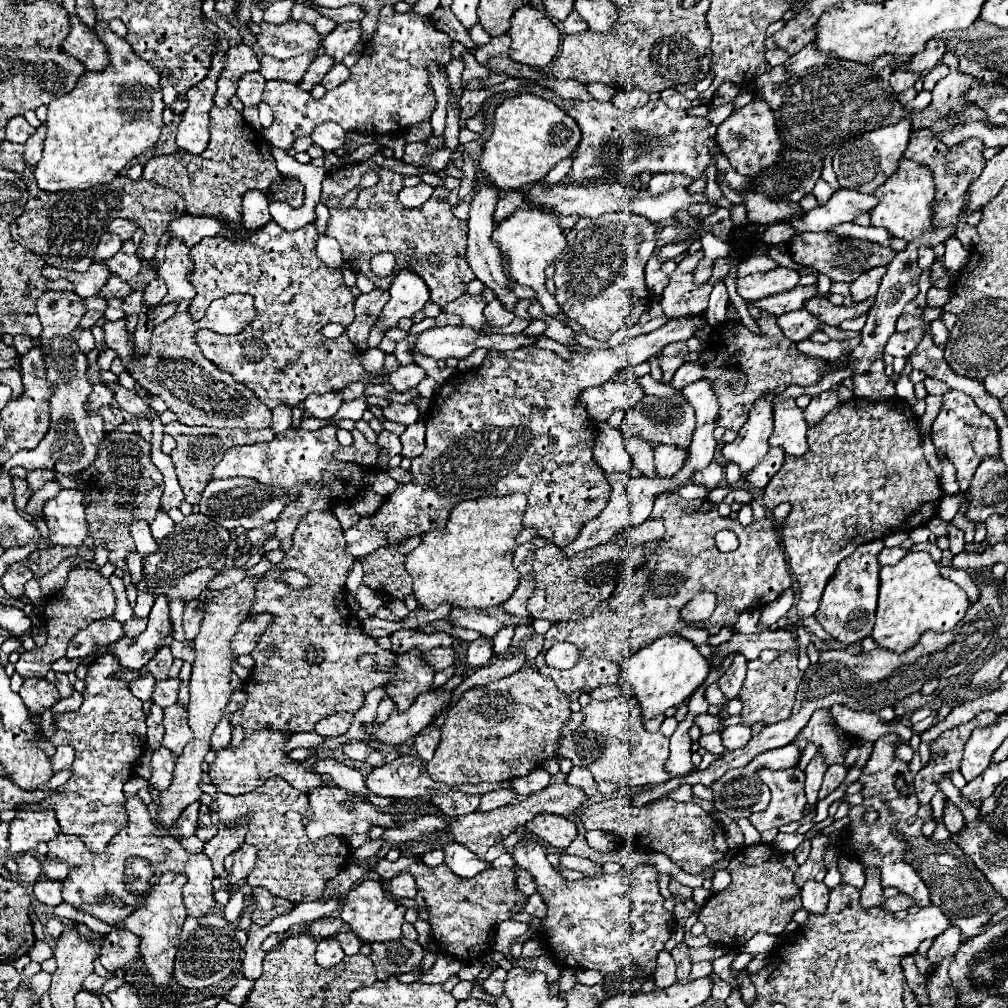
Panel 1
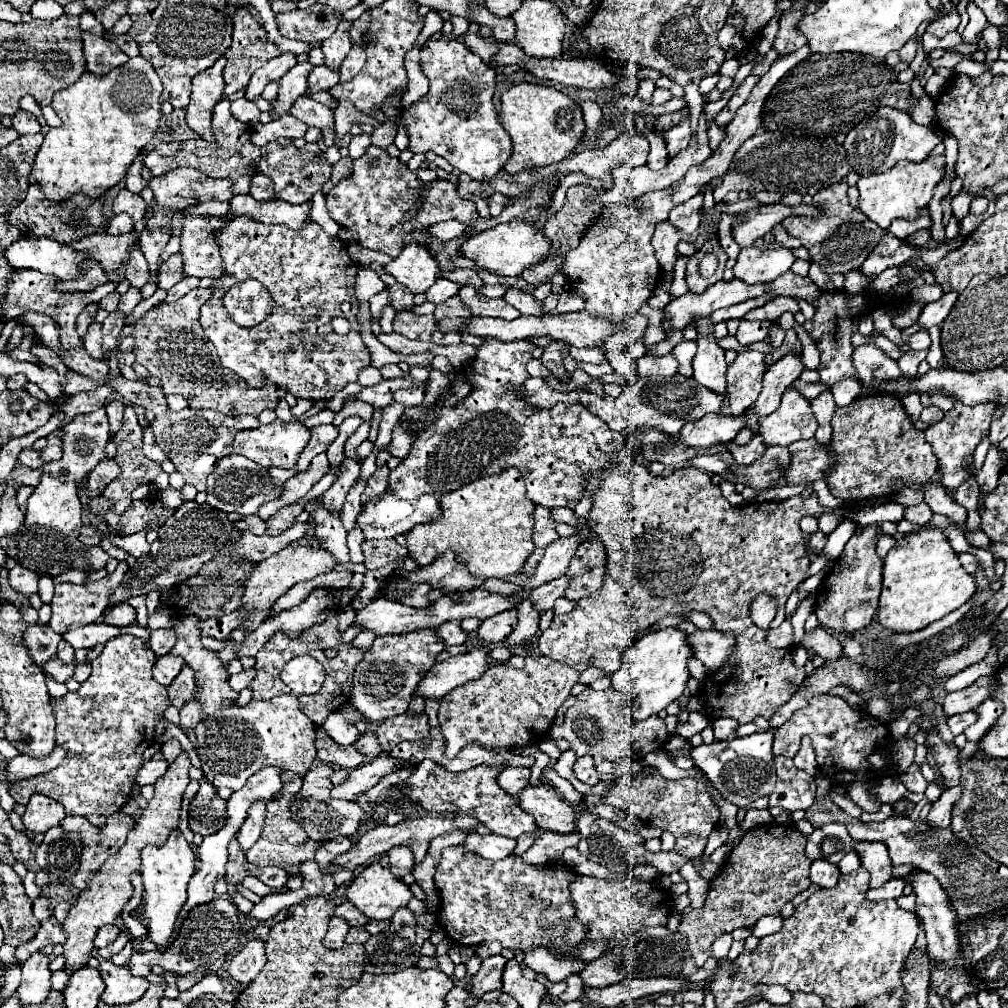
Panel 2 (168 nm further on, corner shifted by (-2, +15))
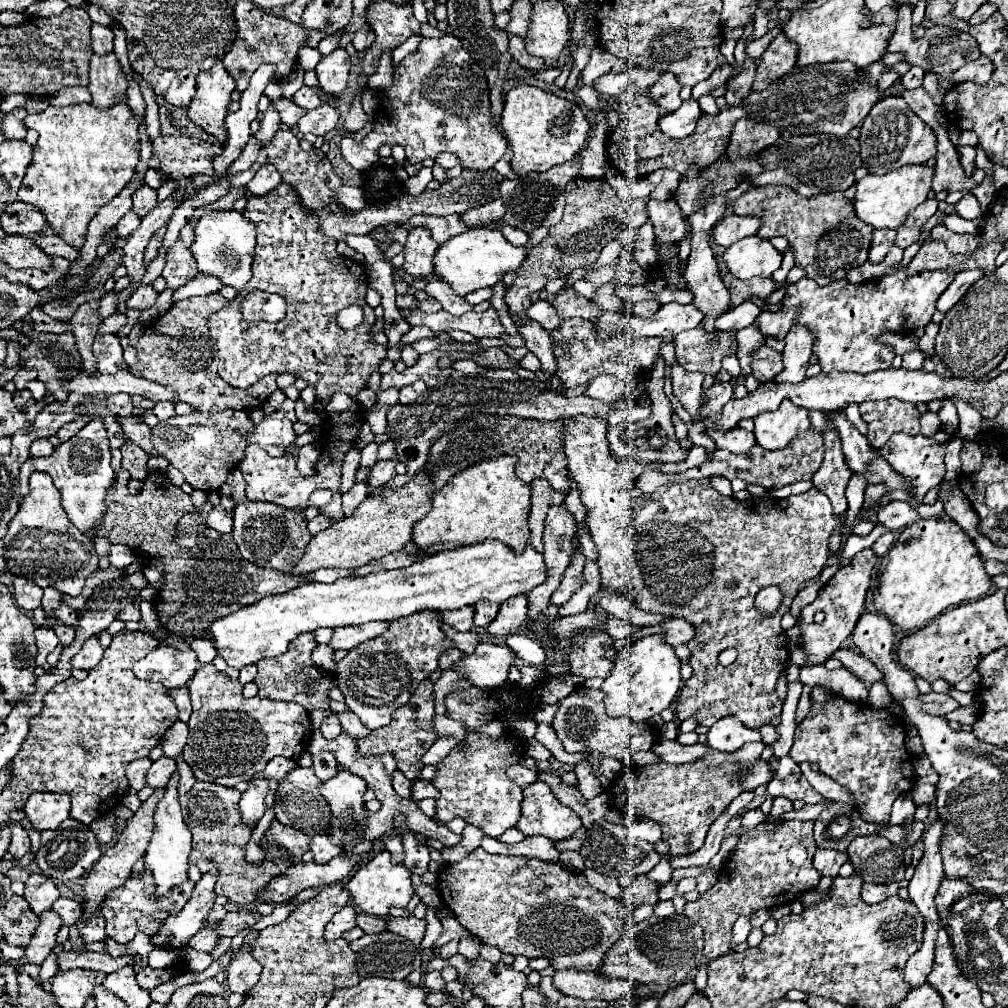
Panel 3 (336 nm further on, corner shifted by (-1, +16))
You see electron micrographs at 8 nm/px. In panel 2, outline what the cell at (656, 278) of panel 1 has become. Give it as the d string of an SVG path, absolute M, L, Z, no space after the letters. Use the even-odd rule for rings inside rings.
M669 221L659 223L655 227L651 245L653 245L655 257L657 257L657 261L665 273L673 273L673 267L677 261L677 249L675 247L677 247L679 239L681 239L679 231Z

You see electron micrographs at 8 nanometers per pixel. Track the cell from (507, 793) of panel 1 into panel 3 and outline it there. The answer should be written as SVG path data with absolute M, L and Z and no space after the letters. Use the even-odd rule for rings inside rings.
M512 764L512 766L508 768L508 776L510 776L518 786L522 786L522 788L538 780L538 776L534 776L534 772L536 772L536 770L530 770L530 768L522 766L522 764Z

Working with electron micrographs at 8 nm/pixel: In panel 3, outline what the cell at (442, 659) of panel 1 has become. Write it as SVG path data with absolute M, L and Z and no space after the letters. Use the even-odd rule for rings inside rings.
M474 606L460 608L458 612L442 612L442 620L460 632L468 632L474 626Z

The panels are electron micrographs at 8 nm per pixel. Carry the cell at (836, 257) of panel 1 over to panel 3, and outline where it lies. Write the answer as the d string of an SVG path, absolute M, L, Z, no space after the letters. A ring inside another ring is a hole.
M762 186L734 200L732 212L738 216L758 216L762 220L758 230L760 238L784 236L794 250L796 266L802 266L806 278L812 278L820 286L846 278L852 268L868 260L874 228L856 218L854 204L846 200L842 192L826 192L806 198L786 186Z

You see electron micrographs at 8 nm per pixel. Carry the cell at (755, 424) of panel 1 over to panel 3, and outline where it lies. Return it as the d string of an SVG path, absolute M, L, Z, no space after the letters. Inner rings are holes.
M792 326L786 336L784 346L784 370L776 376L776 382L800 382L804 380L808 360L812 356L814 346L814 332L802 326Z

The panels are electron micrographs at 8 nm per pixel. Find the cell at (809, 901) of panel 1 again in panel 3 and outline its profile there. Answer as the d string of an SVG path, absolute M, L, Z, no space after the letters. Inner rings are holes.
M818 848L816 856L814 856L814 868L822 874L822 876L838 876L840 866L848 860L846 852L836 852L836 850L826 850L826 848Z

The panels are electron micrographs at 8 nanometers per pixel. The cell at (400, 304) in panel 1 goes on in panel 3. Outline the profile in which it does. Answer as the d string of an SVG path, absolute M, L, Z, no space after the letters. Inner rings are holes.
M412 228L408 234L408 242L404 244L404 270L414 276L422 278L434 272L432 258L438 250L438 244L432 240L432 234L428 228Z

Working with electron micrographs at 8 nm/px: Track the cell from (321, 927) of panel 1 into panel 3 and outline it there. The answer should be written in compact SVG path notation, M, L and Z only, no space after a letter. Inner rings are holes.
M358 914L356 924L366 932L366 934L380 934L386 930L386 920L384 918L376 918L370 914Z

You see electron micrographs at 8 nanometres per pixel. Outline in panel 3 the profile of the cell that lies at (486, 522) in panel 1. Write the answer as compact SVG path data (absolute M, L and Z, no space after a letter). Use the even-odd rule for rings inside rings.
M496 456L496 458L482 460L474 466L458 472L458 476L454 476L454 480L450 480L450 484L446 484L442 488L442 492L434 494L434 506L428 512L428 516L424 516L422 520L418 520L418 524L414 524L412 540L418 544L418 548L426 550L428 546L438 544L438 542L456 542L456 544L470 546L470 544L478 544L482 540L494 538L494 540L508 544L514 552L522 554L528 544L528 538L530 538L528 512L530 512L532 488L530 488L530 484L524 484L516 476L516 472L514 472L516 462L518 462L516 456Z

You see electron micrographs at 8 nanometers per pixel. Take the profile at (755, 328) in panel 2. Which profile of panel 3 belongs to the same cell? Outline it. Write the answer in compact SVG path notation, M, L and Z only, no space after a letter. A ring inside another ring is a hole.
M906 268L896 270L890 276L882 276L878 280L850 284L848 280L838 280L828 286L818 286L814 280L800 280L788 286L788 292L782 300L782 308L778 312L762 312L758 316L760 330L764 336L772 334L782 338L782 330L792 324L802 324L808 330L816 332L814 354L820 360L822 372L828 374L832 370L858 372L868 374L880 368L890 368L894 360L894 348L880 342L878 336L892 332L914 332L916 328L924 328L932 314L936 312L936 300L954 280L956 272L916 272L908 276Z

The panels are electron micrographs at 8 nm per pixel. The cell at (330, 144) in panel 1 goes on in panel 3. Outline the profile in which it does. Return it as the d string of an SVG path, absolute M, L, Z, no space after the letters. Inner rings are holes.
M278 98L278 100L274 100L272 104L274 104L274 108L278 108L280 120L282 120L282 124L286 124L286 126L294 126L294 124L306 114L306 110L302 112L302 108L296 106L296 104L294 104L292 100L288 100L288 98Z

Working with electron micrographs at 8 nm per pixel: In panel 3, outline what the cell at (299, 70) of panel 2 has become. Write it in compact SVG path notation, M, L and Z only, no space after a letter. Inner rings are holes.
M268 106L268 110L264 112L262 126L260 126L260 130L254 134L254 138L260 142L260 146L266 146L266 144L270 144L270 140L274 138L274 134L276 134L278 128L280 128L278 112L276 112L272 106Z

